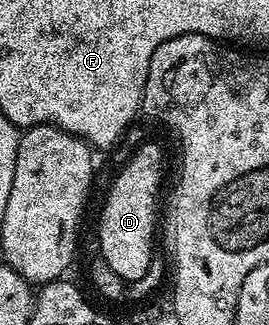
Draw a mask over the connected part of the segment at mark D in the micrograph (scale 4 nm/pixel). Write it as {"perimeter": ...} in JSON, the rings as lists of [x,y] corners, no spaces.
{"perimeter":[[[146,142],[114,178],[102,215],[98,218],[97,253],[123,282],[135,282],[148,272],[154,254],[154,221],[159,221],[158,189],[162,186],[162,150],[154,142]]]}

